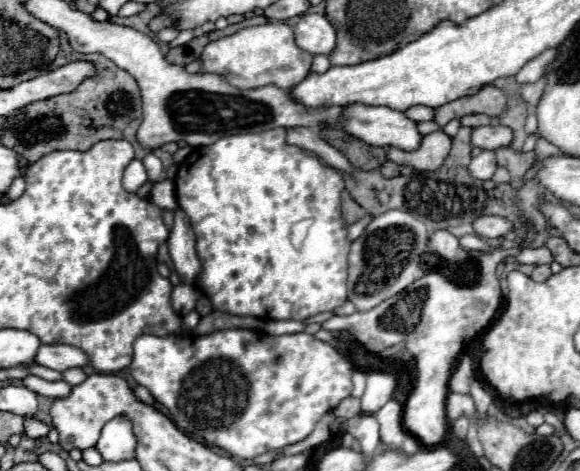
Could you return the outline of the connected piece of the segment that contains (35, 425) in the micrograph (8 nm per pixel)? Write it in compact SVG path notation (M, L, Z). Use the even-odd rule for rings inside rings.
M28 418L28 420L24 422L24 434L26 434L28 438L32 438L32 440L44 438L48 432L50 432L50 428L48 428L46 424L42 424L40 420L36 420L36 418Z

